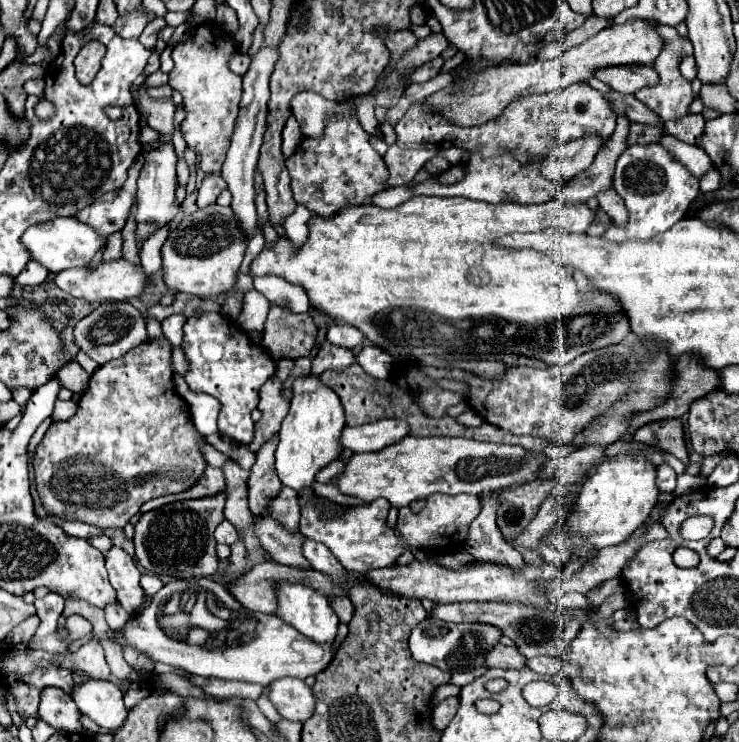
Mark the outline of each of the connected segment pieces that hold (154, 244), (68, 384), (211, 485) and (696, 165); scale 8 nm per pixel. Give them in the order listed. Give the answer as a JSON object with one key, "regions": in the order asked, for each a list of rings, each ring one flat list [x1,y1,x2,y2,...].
{"regions":[[[170,226,166,228,158,228,158,232,154,232,154,236,150,236,150,240,146,240,146,244,140,250,140,260,142,260,142,268,146,272,146,278,154,280,156,272,162,268,162,260,160,260,160,246,166,240,170,232]],[[74,360,72,362,68,362,58,374,56,374,56,378,62,382,62,386,64,388,68,388,68,390,72,390,72,392,86,392,88,390,88,384,90,384,90,374,82,368,82,366,78,366]],[[206,464,206,472,202,474,202,480,198,480,198,484,194,484,194,488,188,488,188,492,174,494,174,502,176,502,176,500,188,500,188,498,212,496,212,494,222,492,224,488,226,488,226,482,224,482,222,470]],[[662,134,662,140,664,148,678,158,678,162,682,162,690,174,696,178,696,180,702,180,702,176,712,170,714,166,710,164,710,158,706,156,706,152,702,152,702,148,696,148,694,144,686,144,682,140,678,140,676,136,670,136,670,134]]]}

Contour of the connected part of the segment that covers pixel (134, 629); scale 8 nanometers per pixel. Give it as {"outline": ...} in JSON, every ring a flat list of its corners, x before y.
{"outline":[[164,586,158,594,152,596,146,610,128,618,126,626,120,632,110,630,110,634,112,634,110,640,114,644,118,644,120,648,132,646,134,650,146,654,152,662,164,662,174,668,182,668,190,674,214,676,214,678,224,678,224,680,256,682,256,684,262,684,264,688,276,678,292,676,292,678,304,680,312,674,318,674,328,666,328,662,334,656,332,644,316,644,314,640,298,634,298,630,294,630,290,624,286,624,280,616,262,614,262,612,254,612,256,628,252,634,242,636,242,638,246,638,242,644,232,642,232,644,226,644,224,648,204,648,198,644,188,644,184,640,176,640,176,638,168,636,162,630,162,626,158,624,158,616,162,612,160,604,164,604,170,598,170,594,172,592,168,592]]}

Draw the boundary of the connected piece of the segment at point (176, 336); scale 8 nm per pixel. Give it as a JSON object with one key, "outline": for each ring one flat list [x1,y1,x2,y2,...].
{"outline":[[172,314,172,316,168,316,168,318,162,322,164,336,170,340,170,344,180,346,180,342,182,342,182,326,184,326,184,322,186,322,186,316,182,316,182,314]]}

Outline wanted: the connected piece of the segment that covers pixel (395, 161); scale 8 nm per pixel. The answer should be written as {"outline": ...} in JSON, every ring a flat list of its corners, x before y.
{"outline":[[396,144,388,148,384,162,390,172,388,186,404,186,414,180,424,162,434,156,434,150,402,150]]}

